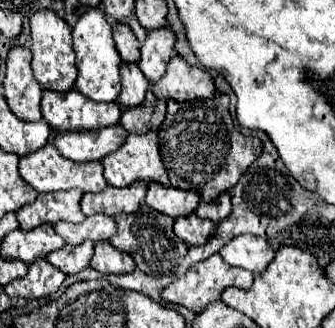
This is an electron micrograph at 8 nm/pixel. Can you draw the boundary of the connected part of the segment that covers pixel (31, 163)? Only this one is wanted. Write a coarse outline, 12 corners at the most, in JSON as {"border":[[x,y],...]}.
{"border":[[53,145],[19,161],[21,177],[51,193],[103,191],[101,161],[65,159]]}

